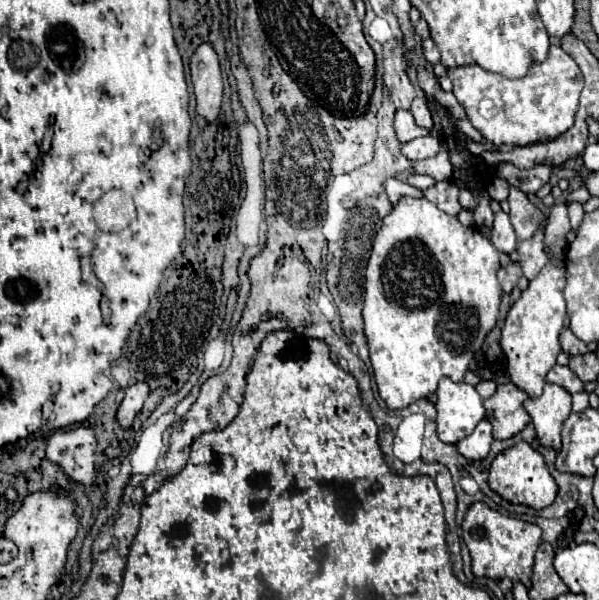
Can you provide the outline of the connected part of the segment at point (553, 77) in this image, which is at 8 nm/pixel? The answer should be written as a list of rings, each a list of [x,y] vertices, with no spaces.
[[[551,46],[549,58],[535,64],[525,78],[511,80],[501,74],[483,70],[477,64],[449,70],[453,94],[465,108],[469,122],[483,134],[485,140],[501,146],[523,146],[529,142],[553,140],[573,126],[573,118],[583,90],[583,76],[577,62],[561,48]]]

